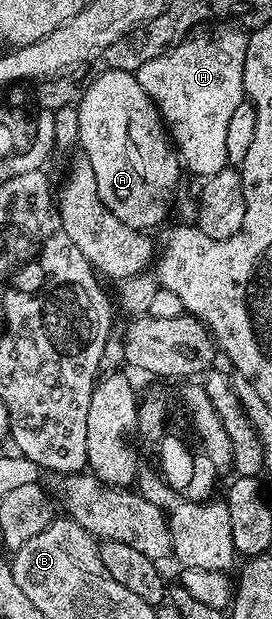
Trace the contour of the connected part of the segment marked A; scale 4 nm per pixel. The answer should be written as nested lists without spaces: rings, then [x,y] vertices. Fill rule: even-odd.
[[[102,70],[103,73],[94,81],[93,84],[84,88],[83,94],[79,100],[79,147],[83,154],[87,157],[87,161],[91,161],[91,169],[95,169],[95,185],[99,189],[101,200],[107,209],[111,209],[111,213],[115,213],[115,217],[119,217],[119,221],[123,221],[127,225],[138,229],[150,229],[149,227],[157,227],[169,215],[169,206],[173,203],[173,194],[177,191],[177,186],[181,183],[181,175],[183,176],[183,164],[171,142],[170,136],[167,134],[167,128],[161,121],[161,114],[157,111],[157,106],[151,101],[151,97],[147,97],[147,93],[143,89],[143,85],[139,85],[136,74],[131,71],[111,71]]]

